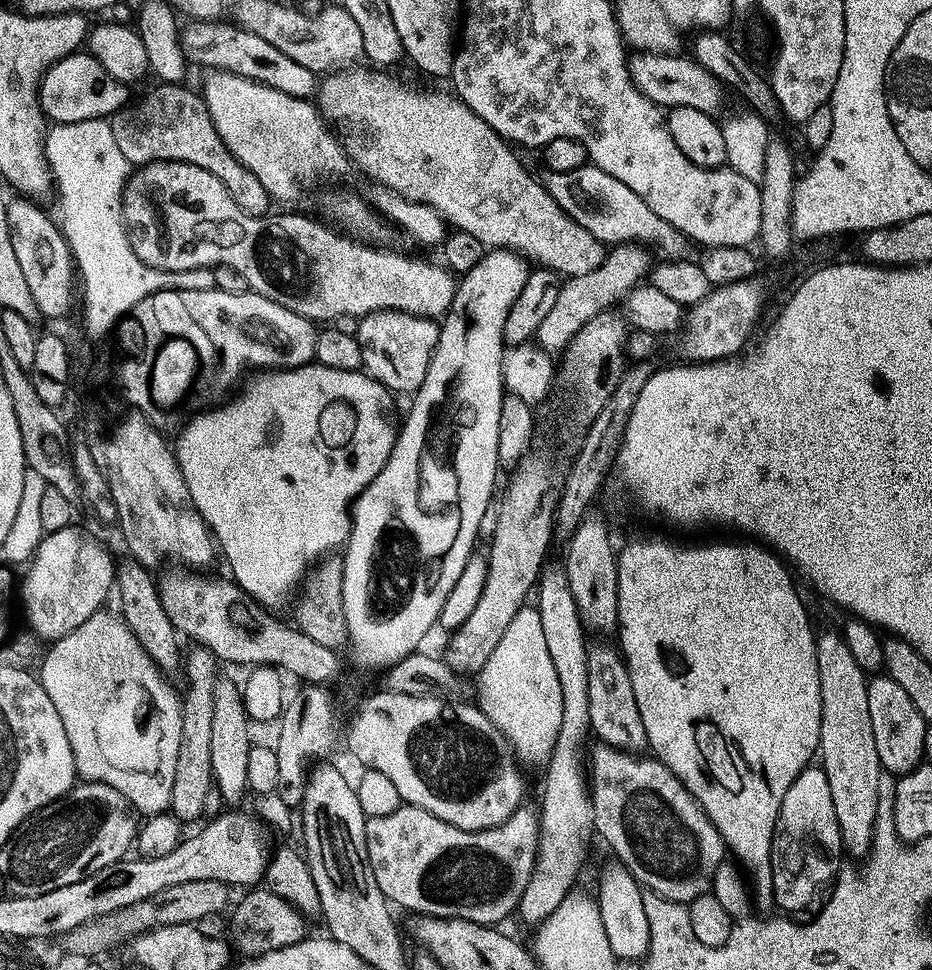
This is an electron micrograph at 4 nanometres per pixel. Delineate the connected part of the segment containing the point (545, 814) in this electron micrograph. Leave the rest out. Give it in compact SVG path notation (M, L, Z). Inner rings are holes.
M552 562L545 563L537 581L537 594L536 609L539 621L542 622L542 634L545 635L546 648L558 673L558 682L562 691L562 724L556 735L555 745L546 764L548 768L544 774L542 808L538 810L540 837L536 861L516 911L518 917L520 916L522 921L532 924L531 926L543 924L546 917L549 917L561 905L562 901L567 899L572 890L570 888L582 870L590 840L592 836L594 838L595 833L592 797L586 771L586 748L584 752L586 738L590 736L589 698L587 697L588 642L584 638L586 630L583 620L580 619L580 612L577 610L573 594L570 592L563 565L552 564Z

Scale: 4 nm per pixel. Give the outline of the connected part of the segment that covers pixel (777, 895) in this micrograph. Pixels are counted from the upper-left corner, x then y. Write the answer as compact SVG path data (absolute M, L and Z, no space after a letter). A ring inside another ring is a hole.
M805 770L786 790L786 798L782 798L780 813L776 819L776 833L772 836L772 894L774 904L785 908L788 912L804 912L816 896L824 898L829 895L834 881L841 871L840 855L846 852L844 839L838 826L838 818L834 810L834 798L830 794L828 775L822 770Z

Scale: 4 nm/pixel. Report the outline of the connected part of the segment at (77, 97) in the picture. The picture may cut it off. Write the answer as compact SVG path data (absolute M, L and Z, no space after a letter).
M77 50L63 56L58 62L51 64L44 71L44 77L40 79L40 108L45 117L52 124L69 124L70 122L86 122L87 120L99 120L111 117L112 113L129 103L129 89L120 80L115 80L106 70L102 70L102 62L98 62L87 50Z

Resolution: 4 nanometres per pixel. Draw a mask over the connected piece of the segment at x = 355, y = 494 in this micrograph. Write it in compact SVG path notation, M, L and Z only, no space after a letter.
M315 362L311 364L304 364L300 368L285 368L283 370L264 370L256 376L248 385L244 388L244 393L241 394L237 400L229 399L227 402L221 403L219 406L209 407L207 410L201 410L191 417L192 421L185 423L183 427L179 429L178 435L174 440L174 451L176 454L176 461L178 466L182 470L182 478L186 478L186 490L190 490L190 498L192 499L192 505L198 510L198 514L202 514L202 518L208 524L208 527L212 530L212 535L218 545L219 551L222 556L228 559L228 568L231 579L236 583L238 587L245 592L247 596L252 597L257 604L263 606L268 610L276 610L279 604L284 603L288 595L292 592L292 587L299 585L301 581L305 579L306 573L319 561L321 558L327 557L336 547L339 549L341 545L348 539L348 534L352 530L352 517L350 513L353 511L356 499L362 494L362 490L366 490L366 486L370 486L370 482L374 482L374 478L378 474L378 470L382 470L382 466L386 466L386 458L390 458L390 450L394 446L396 441L396 433L398 431L398 416L396 420L396 412L392 409L392 399L394 399L393 393L379 383L368 372L361 370L359 372L351 372L350 370L334 370L330 366L322 366Z

